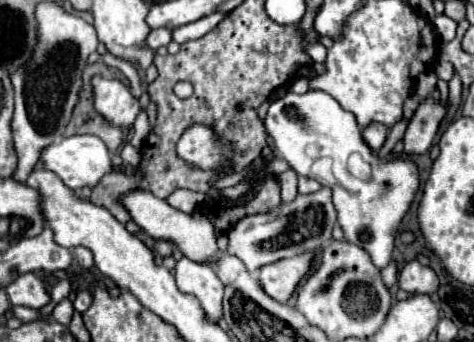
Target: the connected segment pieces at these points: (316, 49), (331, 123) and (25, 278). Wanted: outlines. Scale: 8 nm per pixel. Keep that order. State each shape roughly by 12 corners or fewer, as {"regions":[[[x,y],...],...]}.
{"regions":[[[312,41],[304,45],[314,61],[324,63],[326,47]],[[288,91],[264,125],[278,157],[332,189],[374,267],[420,185],[378,159],[324,91]],[[32,273],[16,275],[6,287],[12,305],[40,309],[50,301]]]}

